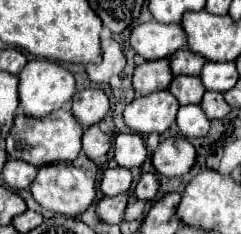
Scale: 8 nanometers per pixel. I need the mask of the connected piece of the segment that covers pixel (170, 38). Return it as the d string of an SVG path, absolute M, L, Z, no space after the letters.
M147 21L131 31L131 47L147 61L171 57L175 51L187 45L187 35L181 25L165 25L159 21Z

